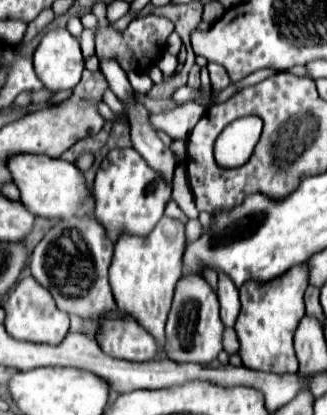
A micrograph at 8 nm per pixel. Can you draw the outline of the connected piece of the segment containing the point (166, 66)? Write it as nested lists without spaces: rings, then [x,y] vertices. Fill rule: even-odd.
[[[163,52],[163,56],[159,58],[159,62],[157,62],[157,66],[161,68],[161,72],[163,72],[163,76],[167,78],[167,76],[171,76],[173,72],[175,72],[175,68],[178,66],[177,56],[173,56],[173,54],[169,54],[169,52]]]

